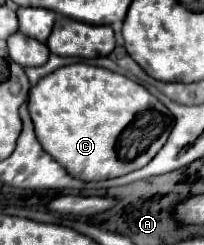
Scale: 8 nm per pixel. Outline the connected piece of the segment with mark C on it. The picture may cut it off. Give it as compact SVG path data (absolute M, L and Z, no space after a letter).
M86 63L60 67L42 77L30 89L28 113L44 151L54 157L54 161L64 165L72 177L78 175L82 181L112 179L144 167L166 143L174 121L172 113L136 81L102 67L90 67Z

